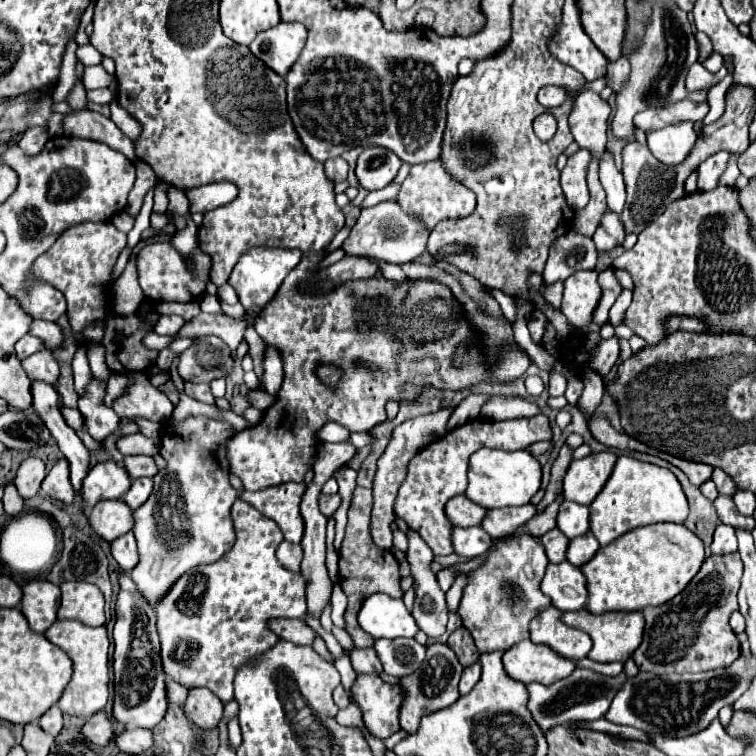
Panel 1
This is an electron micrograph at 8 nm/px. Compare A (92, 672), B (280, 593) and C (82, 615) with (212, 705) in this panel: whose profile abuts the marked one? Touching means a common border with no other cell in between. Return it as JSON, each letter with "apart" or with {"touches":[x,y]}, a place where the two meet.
{"A":"apart","B":{"touches":[210,691]},"C":"apart"}

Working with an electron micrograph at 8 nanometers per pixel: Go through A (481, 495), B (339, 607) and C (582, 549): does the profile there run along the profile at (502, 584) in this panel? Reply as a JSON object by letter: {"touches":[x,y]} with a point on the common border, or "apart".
{"A":"apart","B":"apart","C":"apart"}

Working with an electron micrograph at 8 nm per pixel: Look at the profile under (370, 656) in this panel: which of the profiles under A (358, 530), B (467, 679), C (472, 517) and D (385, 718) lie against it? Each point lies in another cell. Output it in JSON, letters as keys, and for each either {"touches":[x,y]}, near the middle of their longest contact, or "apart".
{"A":{"touches":[364,647]},"B":"apart","C":"apart","D":{"touches":[368,673]}}

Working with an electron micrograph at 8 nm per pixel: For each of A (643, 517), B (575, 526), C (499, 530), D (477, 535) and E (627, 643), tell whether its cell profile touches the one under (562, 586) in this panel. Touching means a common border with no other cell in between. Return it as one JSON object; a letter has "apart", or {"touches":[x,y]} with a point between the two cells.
{"A":"apart","B":"apart","C":"apart","D":"apart","E":{"touches":[574,610]}}

